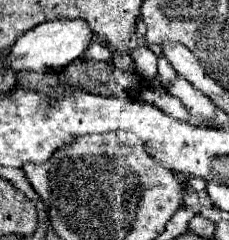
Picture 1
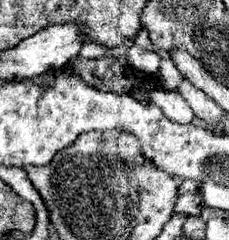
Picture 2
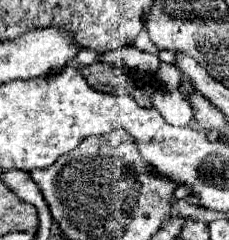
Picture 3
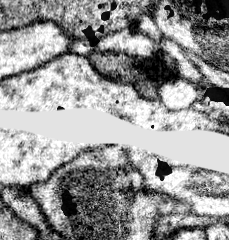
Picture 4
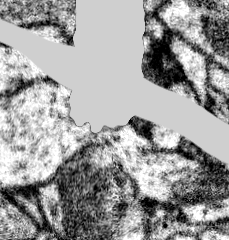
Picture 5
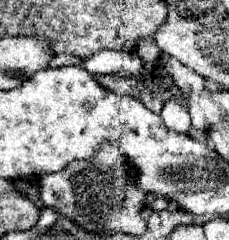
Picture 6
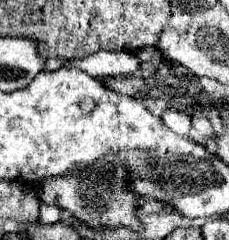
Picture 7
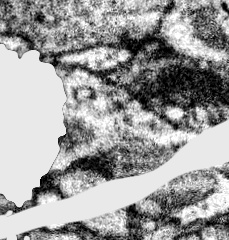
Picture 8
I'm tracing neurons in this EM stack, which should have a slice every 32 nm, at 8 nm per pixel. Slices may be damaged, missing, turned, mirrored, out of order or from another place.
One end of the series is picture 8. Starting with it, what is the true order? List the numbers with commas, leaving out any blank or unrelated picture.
8, 7, 6, 5, 4, 3, 2, 1

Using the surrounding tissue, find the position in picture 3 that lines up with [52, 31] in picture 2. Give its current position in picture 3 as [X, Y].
[51, 29]

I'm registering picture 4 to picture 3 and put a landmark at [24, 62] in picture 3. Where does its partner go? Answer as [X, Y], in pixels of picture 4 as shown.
[30, 53]

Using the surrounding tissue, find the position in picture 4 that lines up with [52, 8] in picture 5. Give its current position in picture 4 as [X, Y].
[51, 8]

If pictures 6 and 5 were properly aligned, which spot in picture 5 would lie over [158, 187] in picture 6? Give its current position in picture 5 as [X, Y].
[152, 201]

